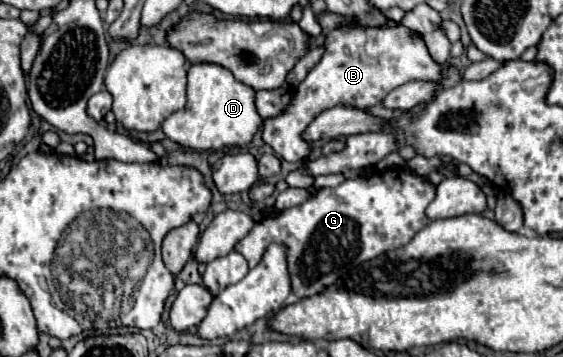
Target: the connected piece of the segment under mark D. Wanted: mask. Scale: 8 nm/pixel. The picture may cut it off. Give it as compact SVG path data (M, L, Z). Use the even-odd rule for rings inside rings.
M198 63L188 69L186 107L172 113L164 123L164 135L180 147L194 151L218 151L224 147L242 147L252 141L262 125L262 117L254 107L254 89L236 81L234 75L210 63Z

